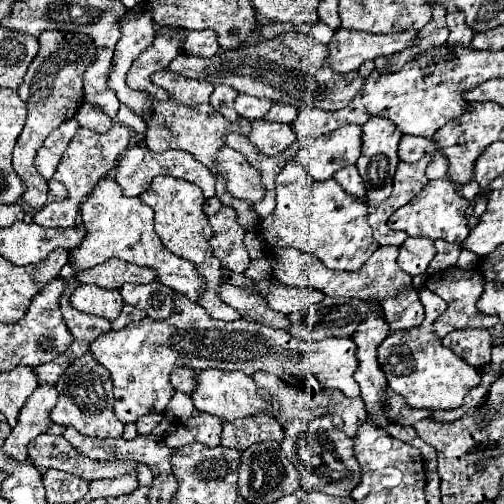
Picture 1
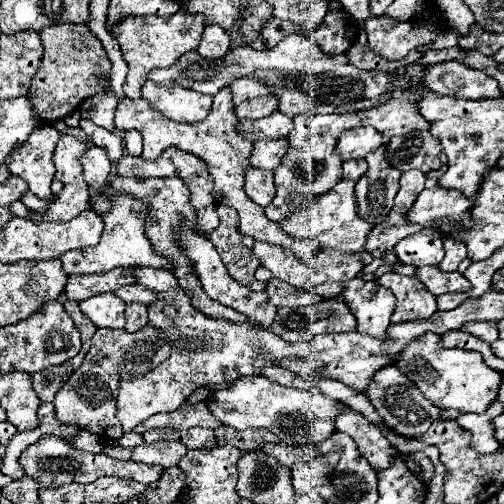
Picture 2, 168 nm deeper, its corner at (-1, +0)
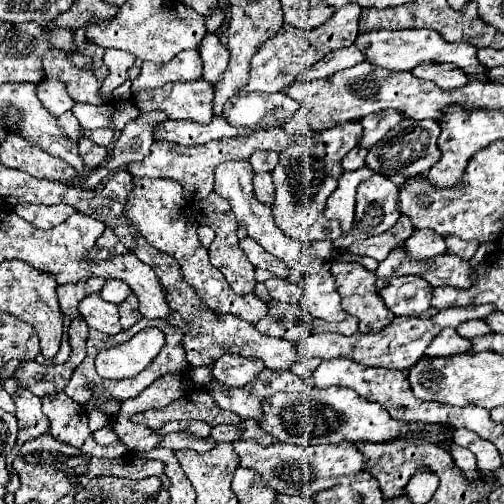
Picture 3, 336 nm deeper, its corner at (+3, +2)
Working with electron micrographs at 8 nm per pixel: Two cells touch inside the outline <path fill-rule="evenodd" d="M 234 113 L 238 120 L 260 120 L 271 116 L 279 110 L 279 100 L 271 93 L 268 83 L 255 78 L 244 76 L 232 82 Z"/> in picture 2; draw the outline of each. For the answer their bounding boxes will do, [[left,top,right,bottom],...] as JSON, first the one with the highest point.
[[231,76,271,107],[234,93,279,121]]

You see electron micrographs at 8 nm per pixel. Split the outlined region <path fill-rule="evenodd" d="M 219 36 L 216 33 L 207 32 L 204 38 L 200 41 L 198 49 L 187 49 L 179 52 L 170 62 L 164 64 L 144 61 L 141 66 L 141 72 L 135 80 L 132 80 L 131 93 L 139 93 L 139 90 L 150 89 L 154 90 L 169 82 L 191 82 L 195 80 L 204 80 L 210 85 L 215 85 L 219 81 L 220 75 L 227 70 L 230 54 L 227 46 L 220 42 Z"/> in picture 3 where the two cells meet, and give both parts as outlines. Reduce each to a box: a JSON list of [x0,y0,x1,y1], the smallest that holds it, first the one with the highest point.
[[198,32,230,85],[131,49,203,94]]

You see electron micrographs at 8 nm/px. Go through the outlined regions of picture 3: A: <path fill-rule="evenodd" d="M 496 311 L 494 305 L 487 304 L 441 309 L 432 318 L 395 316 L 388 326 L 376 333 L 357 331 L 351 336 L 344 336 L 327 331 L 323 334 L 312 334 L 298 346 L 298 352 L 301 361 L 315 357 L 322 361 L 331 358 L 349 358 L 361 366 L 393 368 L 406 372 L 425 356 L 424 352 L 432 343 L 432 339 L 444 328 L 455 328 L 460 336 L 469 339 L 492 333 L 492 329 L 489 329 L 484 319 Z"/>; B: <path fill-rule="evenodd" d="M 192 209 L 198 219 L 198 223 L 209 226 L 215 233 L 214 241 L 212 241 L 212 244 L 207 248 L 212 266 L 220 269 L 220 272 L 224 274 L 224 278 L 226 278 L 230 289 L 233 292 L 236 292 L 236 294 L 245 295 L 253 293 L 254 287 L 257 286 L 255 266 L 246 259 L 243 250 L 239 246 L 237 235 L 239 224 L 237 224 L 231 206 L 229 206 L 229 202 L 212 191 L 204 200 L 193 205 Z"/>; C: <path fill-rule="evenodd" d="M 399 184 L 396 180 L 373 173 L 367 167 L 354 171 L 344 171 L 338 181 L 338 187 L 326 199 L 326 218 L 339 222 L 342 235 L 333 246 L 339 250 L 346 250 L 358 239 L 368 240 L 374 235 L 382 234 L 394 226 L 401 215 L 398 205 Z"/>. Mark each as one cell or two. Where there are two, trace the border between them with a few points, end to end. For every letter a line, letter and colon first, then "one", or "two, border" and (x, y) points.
A: two, border (483, 320), (469, 319), (462, 322), (456, 328)
B: one
C: two, border (373, 173), (357, 186), (354, 198), (353, 227), (348, 234), (342, 235)

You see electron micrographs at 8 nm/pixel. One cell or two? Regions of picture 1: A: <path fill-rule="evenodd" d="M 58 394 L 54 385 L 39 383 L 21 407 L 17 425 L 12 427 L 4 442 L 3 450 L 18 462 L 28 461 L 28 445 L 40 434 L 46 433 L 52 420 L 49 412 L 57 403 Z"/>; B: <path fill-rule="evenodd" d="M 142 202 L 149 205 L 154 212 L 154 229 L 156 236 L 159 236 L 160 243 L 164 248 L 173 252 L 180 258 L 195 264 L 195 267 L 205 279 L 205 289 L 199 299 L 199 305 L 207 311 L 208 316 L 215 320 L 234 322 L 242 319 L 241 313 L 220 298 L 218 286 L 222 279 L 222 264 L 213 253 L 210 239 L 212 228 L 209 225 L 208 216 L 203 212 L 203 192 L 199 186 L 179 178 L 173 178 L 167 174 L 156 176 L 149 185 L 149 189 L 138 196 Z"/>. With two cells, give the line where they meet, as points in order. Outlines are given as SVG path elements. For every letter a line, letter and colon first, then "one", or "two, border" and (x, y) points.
A: one
B: one

